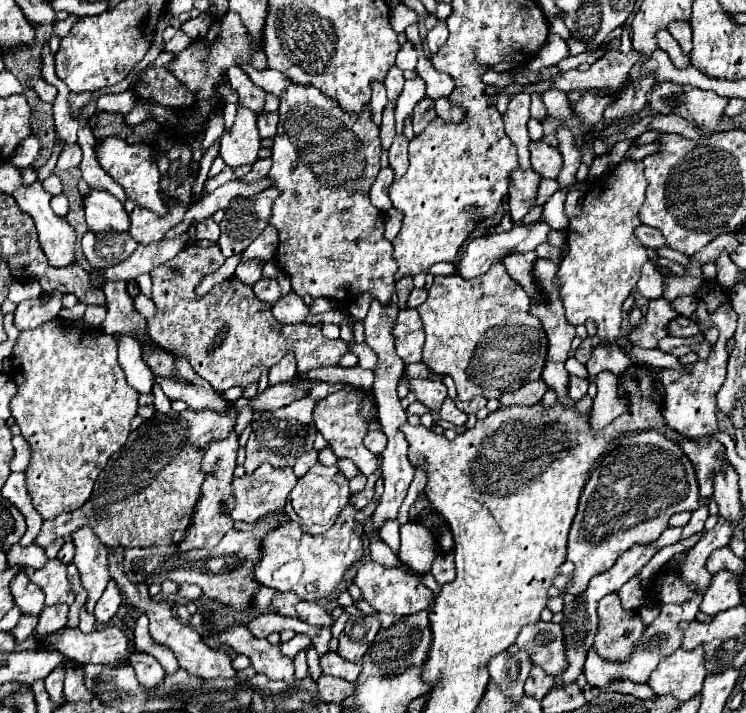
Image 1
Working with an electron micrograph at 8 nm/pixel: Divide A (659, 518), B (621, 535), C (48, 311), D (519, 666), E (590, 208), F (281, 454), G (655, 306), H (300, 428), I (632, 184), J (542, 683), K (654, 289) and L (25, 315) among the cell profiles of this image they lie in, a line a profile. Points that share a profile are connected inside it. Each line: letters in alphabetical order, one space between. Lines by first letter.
A B
C L
D
E I
F H
G
J
K

